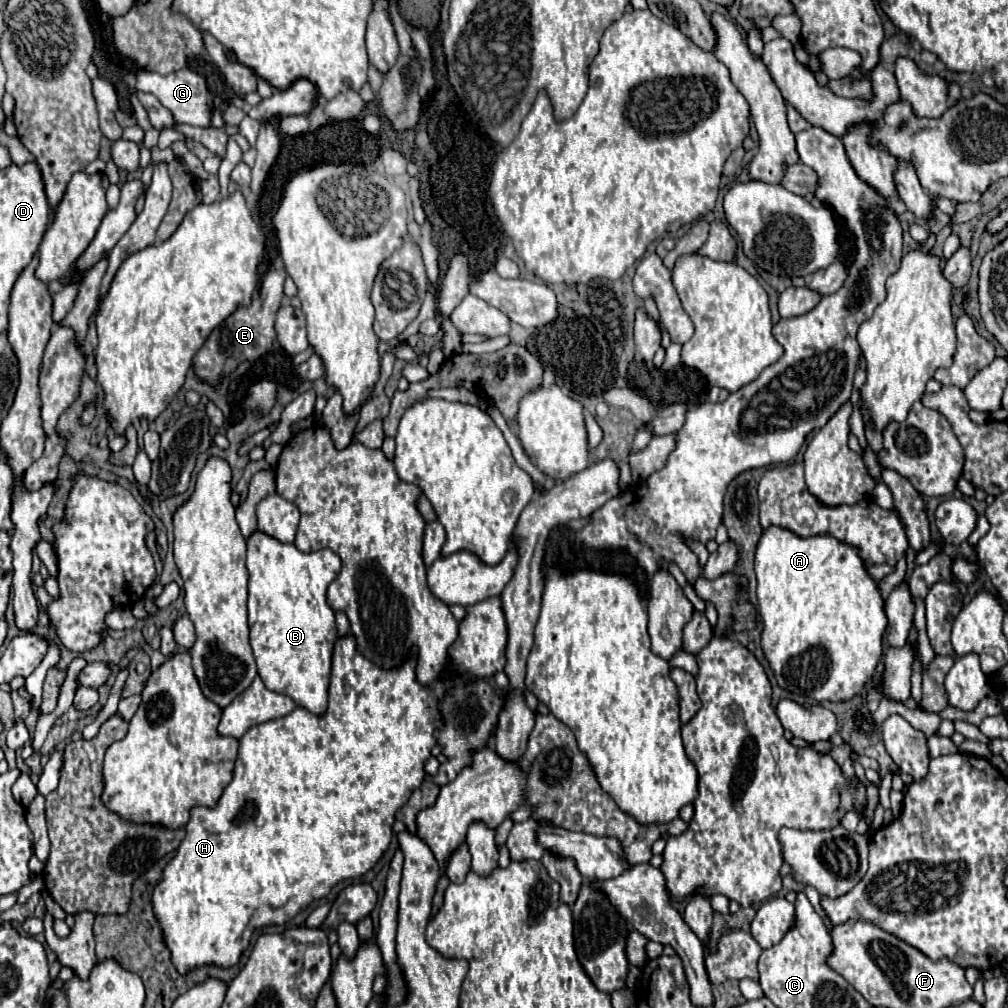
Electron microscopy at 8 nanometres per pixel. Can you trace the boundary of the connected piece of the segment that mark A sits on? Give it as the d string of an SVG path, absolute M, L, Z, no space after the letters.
M784 527L764 529L756 547L758 613L762 619L762 649L782 689L816 701L846 701L862 693L882 659L882 639L888 619L876 579L870 577L858 547L832 535L800 537Z

